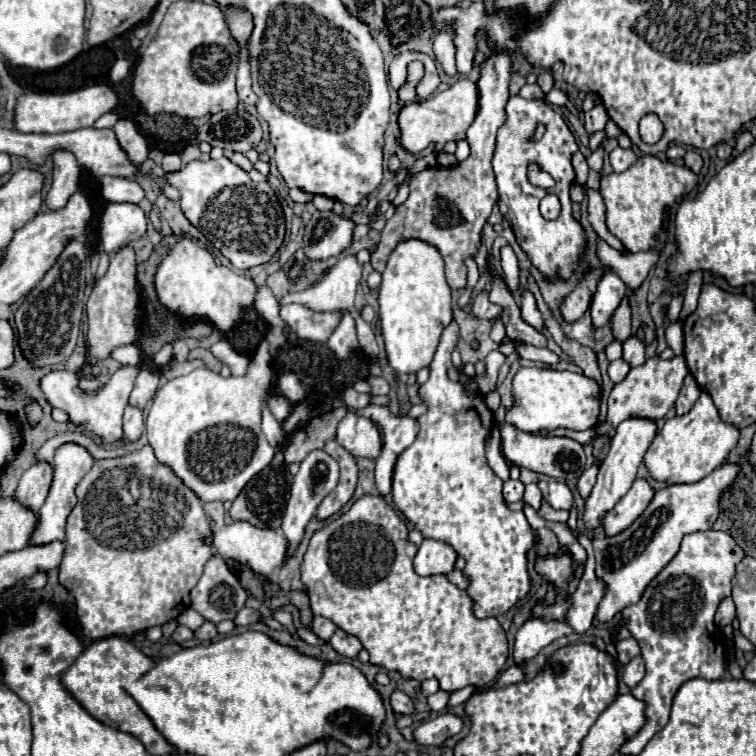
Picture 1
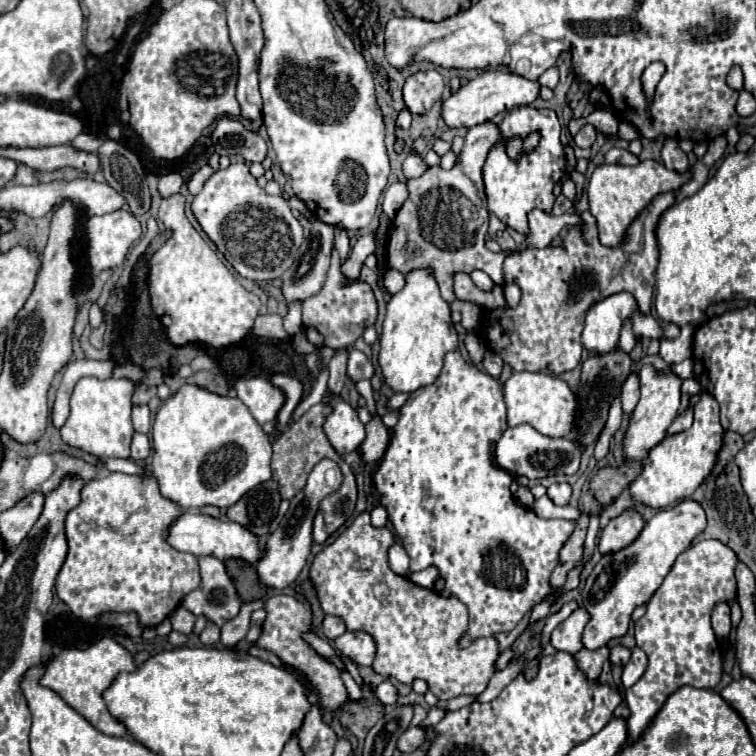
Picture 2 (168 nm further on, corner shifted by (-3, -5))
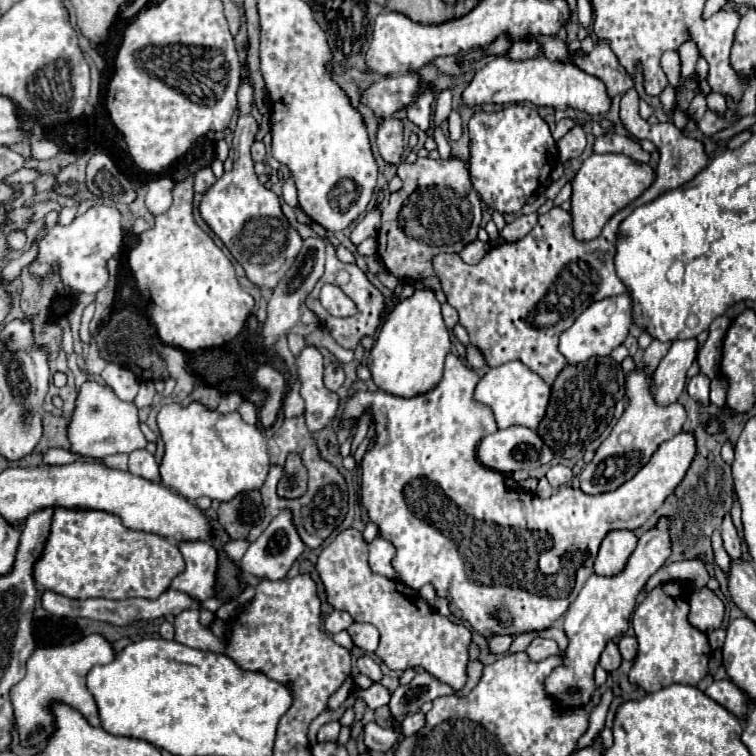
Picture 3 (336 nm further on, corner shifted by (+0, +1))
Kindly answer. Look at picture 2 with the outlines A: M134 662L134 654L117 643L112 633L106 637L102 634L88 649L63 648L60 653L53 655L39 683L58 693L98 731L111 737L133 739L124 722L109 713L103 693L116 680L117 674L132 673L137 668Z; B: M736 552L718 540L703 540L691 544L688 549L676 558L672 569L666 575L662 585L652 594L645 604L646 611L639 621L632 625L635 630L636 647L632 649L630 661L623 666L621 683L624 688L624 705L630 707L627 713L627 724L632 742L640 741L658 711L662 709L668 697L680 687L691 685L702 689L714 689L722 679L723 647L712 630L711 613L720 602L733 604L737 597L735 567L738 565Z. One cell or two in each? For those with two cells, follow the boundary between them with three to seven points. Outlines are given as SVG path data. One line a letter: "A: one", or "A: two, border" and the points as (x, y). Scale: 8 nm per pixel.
A: one
B: two, border (636, 646), (645, 654), (647, 666), (639, 678), (631, 686), (624, 689)

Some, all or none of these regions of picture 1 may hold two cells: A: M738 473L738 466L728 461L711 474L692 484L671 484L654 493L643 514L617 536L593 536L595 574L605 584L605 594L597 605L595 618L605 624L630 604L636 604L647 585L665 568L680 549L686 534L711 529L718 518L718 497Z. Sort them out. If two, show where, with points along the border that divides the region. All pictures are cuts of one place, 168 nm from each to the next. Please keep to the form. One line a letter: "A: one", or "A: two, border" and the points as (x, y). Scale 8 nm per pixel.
A: one

